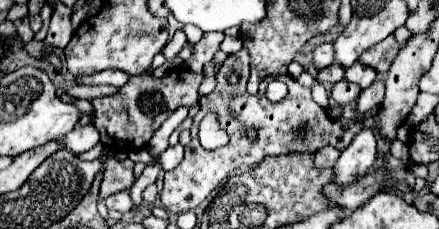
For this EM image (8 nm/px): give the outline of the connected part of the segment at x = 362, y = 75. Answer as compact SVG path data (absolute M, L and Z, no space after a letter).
M356 62L352 68L346 68L346 72L344 72L344 78L346 78L348 82L358 84L360 88L368 88L368 86L376 80L376 76L378 76L378 74L376 74L372 68L362 66L360 62Z

